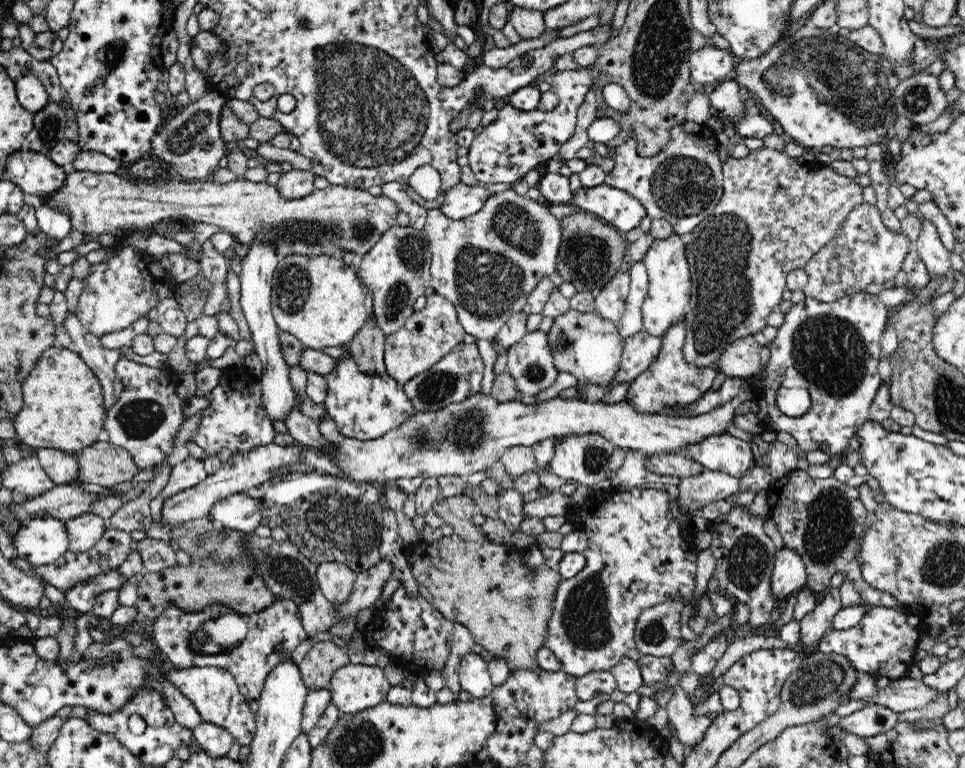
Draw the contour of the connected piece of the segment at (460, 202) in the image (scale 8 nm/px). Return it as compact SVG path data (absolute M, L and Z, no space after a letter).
M456 184L446 195L439 210L451 220L463 220L479 212L490 194L482 184L467 186Z

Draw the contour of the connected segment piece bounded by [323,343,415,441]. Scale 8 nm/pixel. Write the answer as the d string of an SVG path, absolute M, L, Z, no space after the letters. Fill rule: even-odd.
M349 343L340 344L339 347L345 350L347 355L334 358L334 370L323 375L326 378L326 398L323 403L327 415L336 423L343 436L358 441L375 440L387 434L389 430L398 428L412 416L415 408L401 383L386 371L370 374L360 370L354 357L348 352Z

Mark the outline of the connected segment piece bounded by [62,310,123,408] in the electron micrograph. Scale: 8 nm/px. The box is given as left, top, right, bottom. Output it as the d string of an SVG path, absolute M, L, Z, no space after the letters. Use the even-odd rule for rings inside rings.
M66 312L62 326L71 336L73 349L92 369L103 390L105 408L110 408L123 391L123 384L117 377L115 366L121 357L120 349L105 347L98 335L90 333L79 321L77 312Z

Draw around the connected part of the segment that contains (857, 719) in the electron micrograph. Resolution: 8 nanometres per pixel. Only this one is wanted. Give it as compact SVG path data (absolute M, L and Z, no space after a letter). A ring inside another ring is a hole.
M868 704L861 710L842 718L839 726L842 726L845 733L870 737L894 728L898 723L899 714L888 707Z

